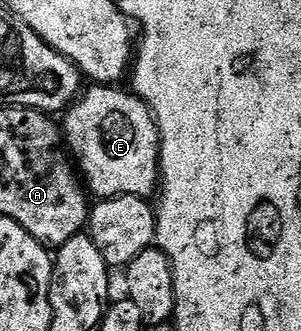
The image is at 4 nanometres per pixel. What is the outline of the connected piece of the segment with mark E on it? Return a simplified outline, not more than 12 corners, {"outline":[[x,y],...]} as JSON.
{"outline":[[91,85],[62,120],[96,200],[150,200],[159,130],[130,90]]}

